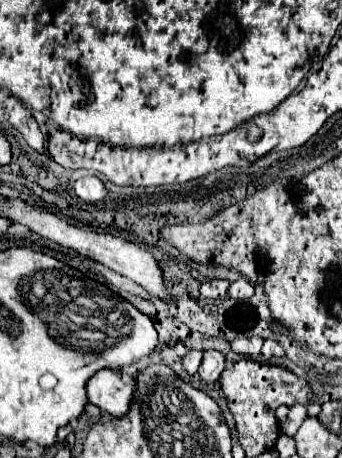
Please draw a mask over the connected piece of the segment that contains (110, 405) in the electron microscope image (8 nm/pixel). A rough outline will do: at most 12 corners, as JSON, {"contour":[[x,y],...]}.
{"contour":[[101,369],[87,381],[87,399],[123,417],[131,387],[119,371]]}

